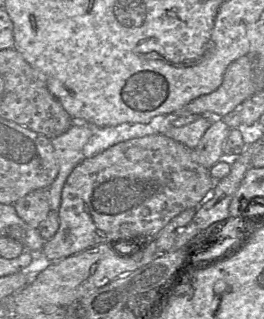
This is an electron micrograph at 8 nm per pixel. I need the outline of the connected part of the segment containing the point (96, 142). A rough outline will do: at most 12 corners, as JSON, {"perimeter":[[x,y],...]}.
{"perimeter":[[150,124],[99,128],[85,144],[91,158],[120,142],[155,133]]}

